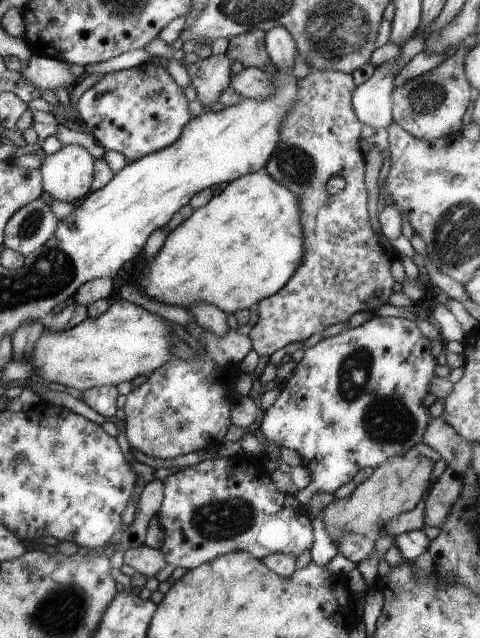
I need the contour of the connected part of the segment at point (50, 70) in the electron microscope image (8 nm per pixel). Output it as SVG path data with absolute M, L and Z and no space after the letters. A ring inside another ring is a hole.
M35 53L30 55L27 70L21 75L37 86L43 94L61 86L67 88L75 82L76 76L71 74L69 69L66 62Z

